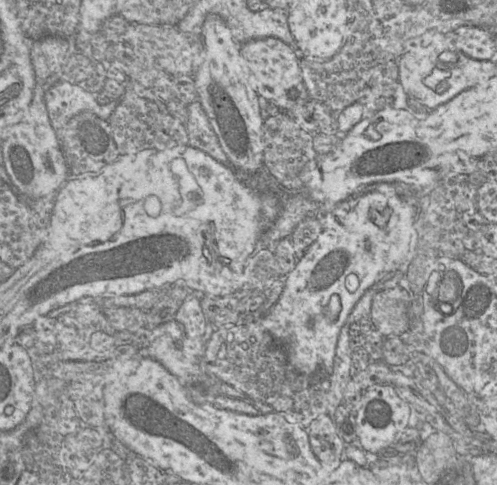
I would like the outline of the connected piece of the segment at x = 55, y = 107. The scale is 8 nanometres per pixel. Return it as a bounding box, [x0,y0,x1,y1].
[45,81,117,139]

